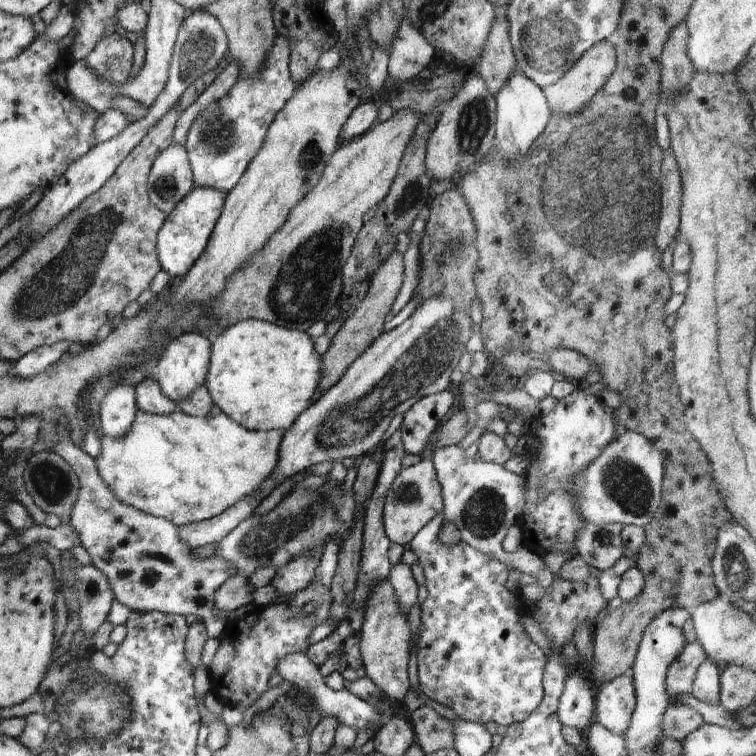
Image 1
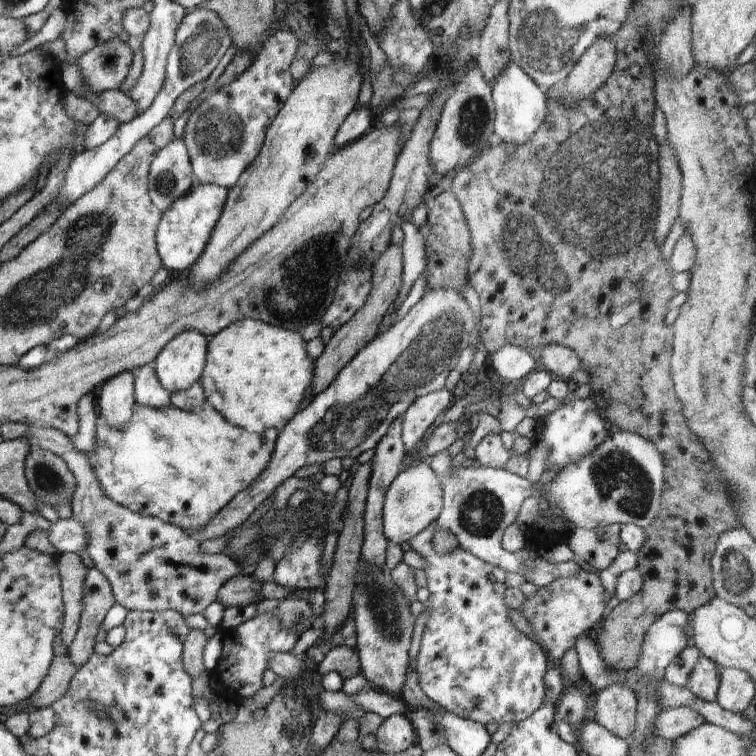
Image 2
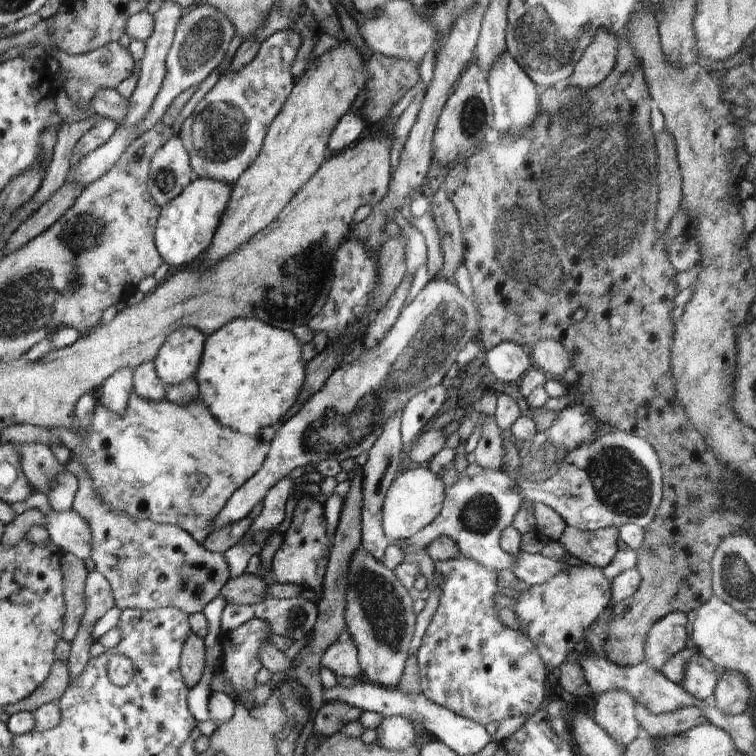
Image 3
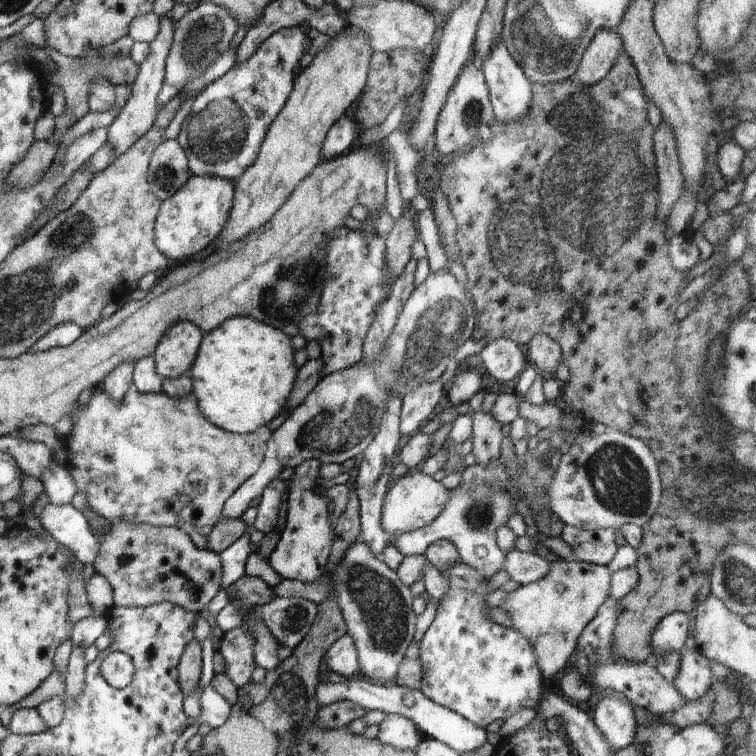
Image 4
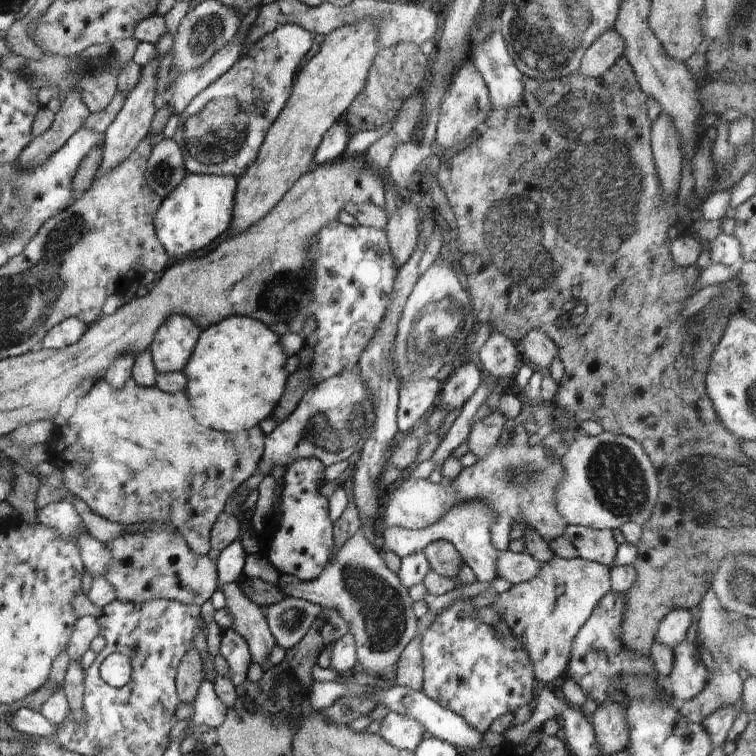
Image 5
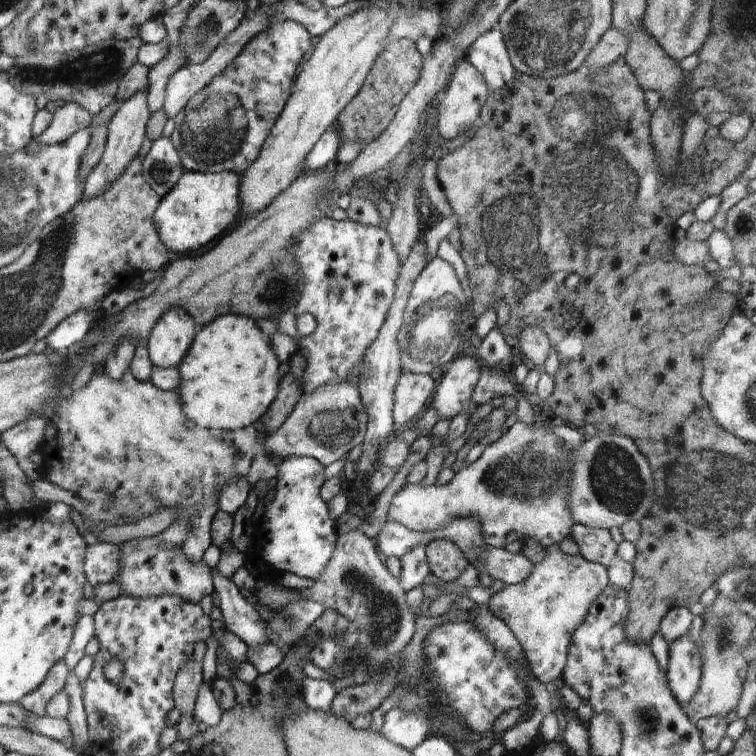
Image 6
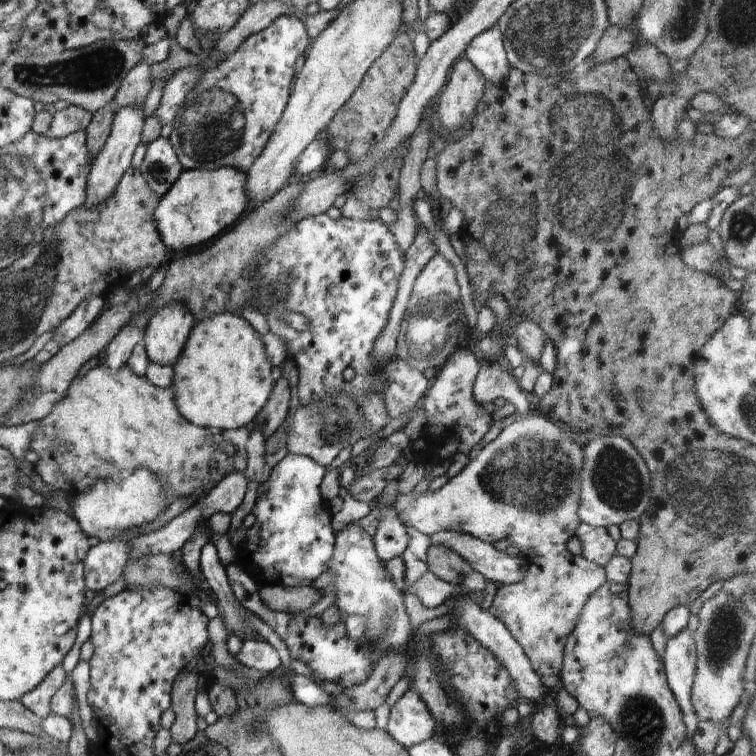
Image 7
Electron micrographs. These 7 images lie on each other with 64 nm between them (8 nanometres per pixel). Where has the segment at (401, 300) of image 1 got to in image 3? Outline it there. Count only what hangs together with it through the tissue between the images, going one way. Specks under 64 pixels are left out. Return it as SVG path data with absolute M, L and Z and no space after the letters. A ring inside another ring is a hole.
M398 208L394 213L393 219L404 231L407 238L405 246L405 263L407 266L406 275L414 274L422 265L427 264L427 248L424 237L417 227L411 226L408 220L402 215L401 209Z

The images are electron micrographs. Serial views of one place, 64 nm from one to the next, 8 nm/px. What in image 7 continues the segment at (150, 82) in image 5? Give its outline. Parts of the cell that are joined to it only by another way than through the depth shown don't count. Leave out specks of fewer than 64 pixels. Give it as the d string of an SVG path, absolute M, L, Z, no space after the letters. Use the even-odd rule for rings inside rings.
M142 105L117 108L113 116L110 134L104 146L98 151L93 160L90 161L90 172L86 185L87 197L83 204L84 208L100 207L114 194L122 175L131 168L132 155L134 150L138 148L138 144L141 143L140 136L144 122Z

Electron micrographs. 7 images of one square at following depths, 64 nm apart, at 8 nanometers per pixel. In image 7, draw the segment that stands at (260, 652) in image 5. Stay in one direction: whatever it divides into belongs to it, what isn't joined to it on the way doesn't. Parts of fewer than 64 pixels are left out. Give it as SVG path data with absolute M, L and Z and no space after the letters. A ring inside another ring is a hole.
M210 540L201 548L199 565L201 574L209 586L209 592L214 592L220 600L219 610L222 611L227 630L243 639L259 637L251 628L244 626L244 608L233 595L225 573L225 565L220 562L217 548Z

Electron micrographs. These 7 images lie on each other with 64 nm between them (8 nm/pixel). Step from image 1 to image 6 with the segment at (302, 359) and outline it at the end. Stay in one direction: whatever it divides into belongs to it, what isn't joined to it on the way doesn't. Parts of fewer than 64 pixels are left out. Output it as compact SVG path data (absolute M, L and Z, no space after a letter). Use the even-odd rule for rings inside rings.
M225 314L197 329L187 355L177 366L180 373L178 390L186 416L198 427L233 432L251 428L272 404L279 387L280 361L272 350L270 336L259 329L254 319L242 315Z

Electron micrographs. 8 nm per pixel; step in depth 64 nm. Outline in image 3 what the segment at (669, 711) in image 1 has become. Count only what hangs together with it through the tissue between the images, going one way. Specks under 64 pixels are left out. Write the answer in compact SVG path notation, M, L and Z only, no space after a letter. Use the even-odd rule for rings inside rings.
M642 706L637 708L637 721L654 738L682 734L692 727L706 722L707 718L700 707L684 707L671 713L652 714Z

